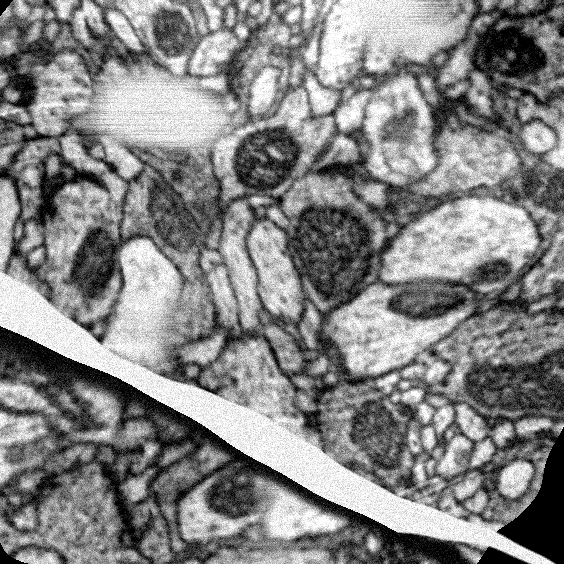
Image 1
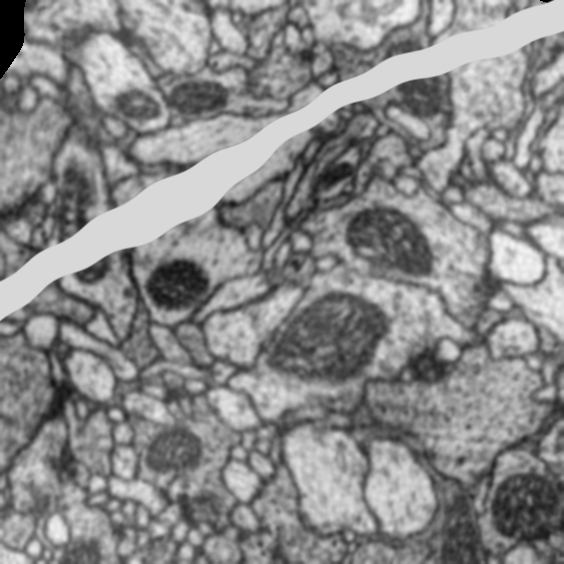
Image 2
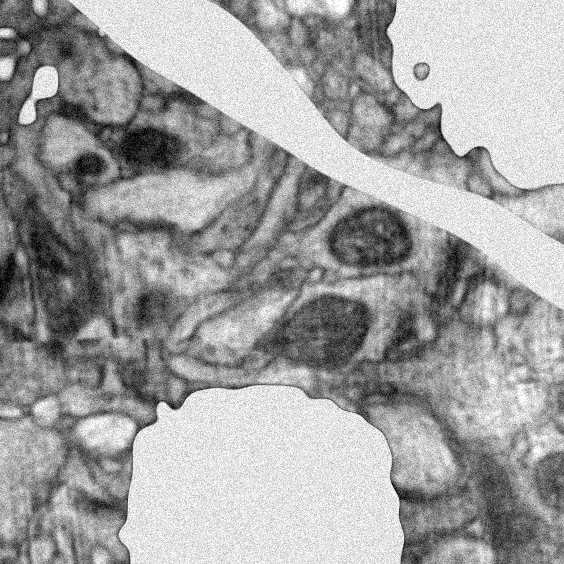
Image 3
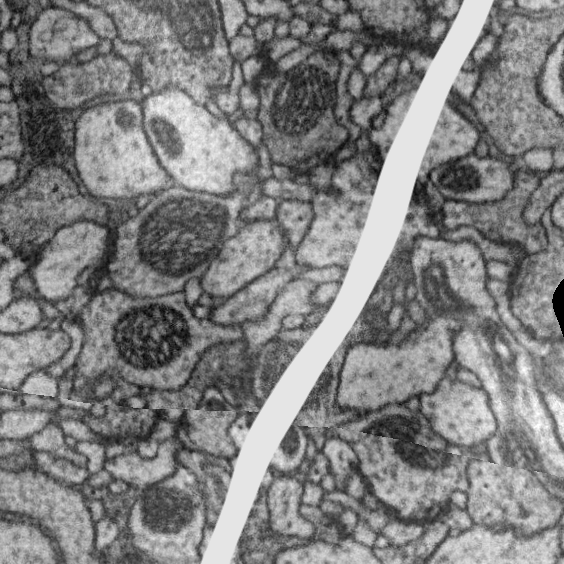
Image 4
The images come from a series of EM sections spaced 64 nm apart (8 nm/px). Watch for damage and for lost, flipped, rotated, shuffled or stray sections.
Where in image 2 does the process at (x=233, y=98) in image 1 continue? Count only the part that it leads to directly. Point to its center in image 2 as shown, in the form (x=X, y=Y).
(x=406, y=184)

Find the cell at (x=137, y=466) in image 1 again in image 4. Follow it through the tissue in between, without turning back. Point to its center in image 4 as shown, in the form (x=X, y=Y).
(x=499, y=290)

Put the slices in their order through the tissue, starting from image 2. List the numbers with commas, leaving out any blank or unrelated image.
2, 3, 4, 1

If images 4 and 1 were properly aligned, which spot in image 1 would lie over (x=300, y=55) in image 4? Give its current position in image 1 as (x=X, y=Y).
(x=416, y=459)

